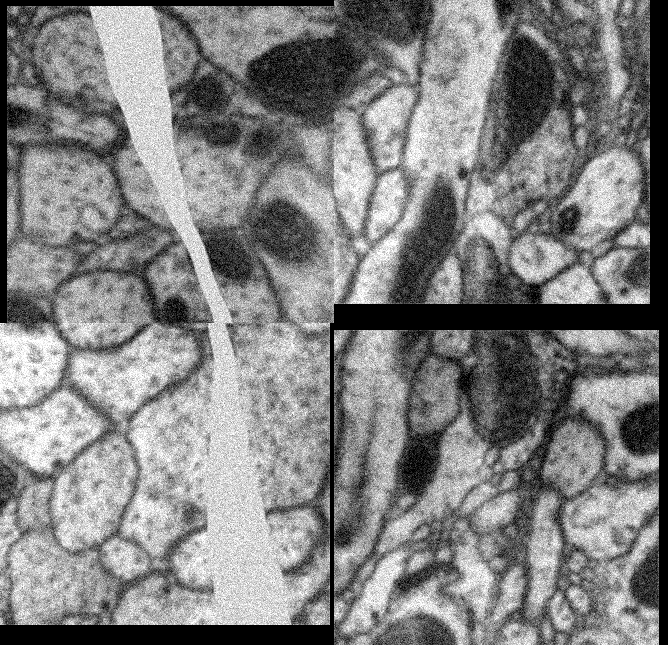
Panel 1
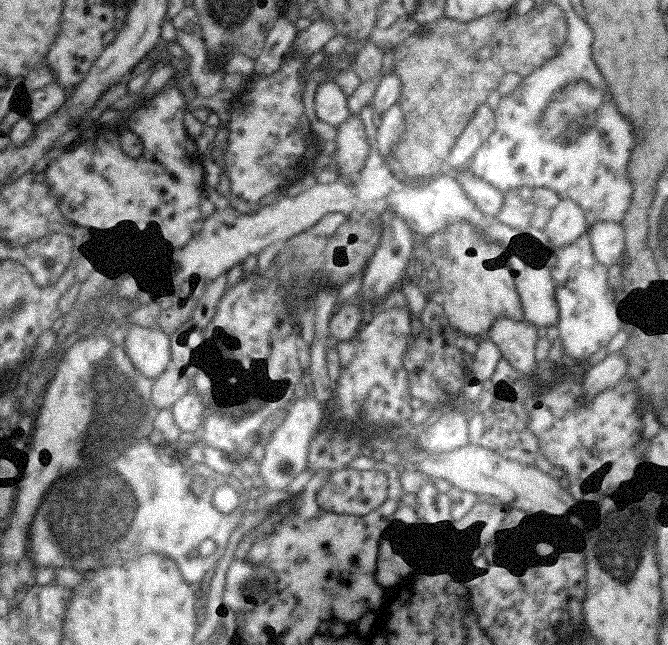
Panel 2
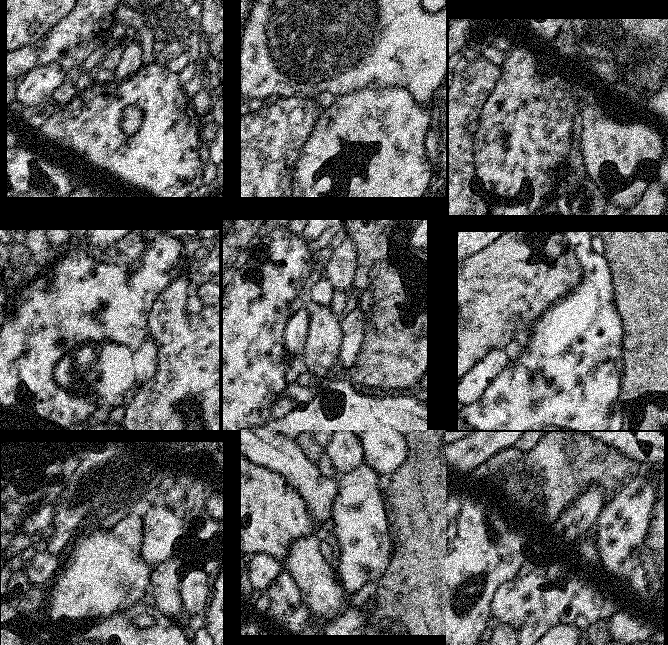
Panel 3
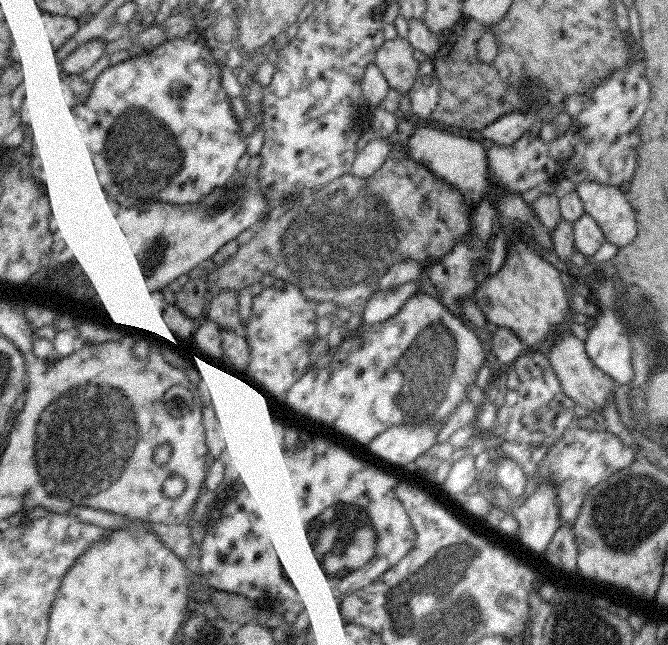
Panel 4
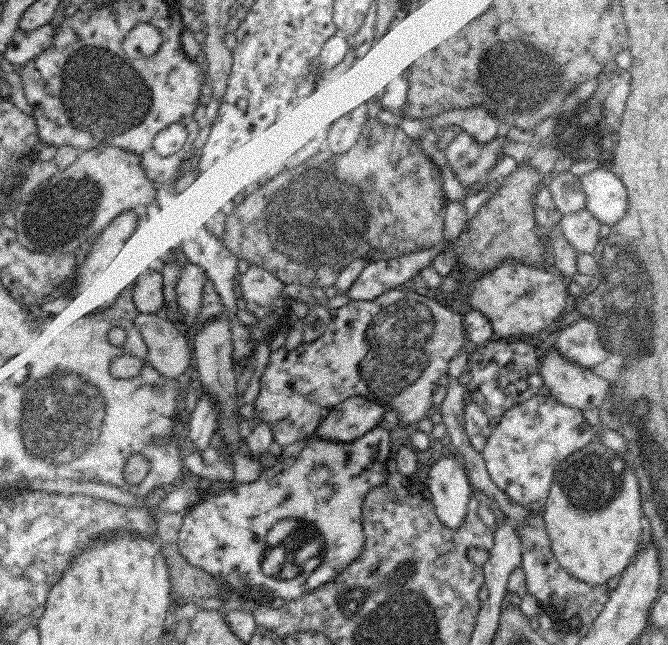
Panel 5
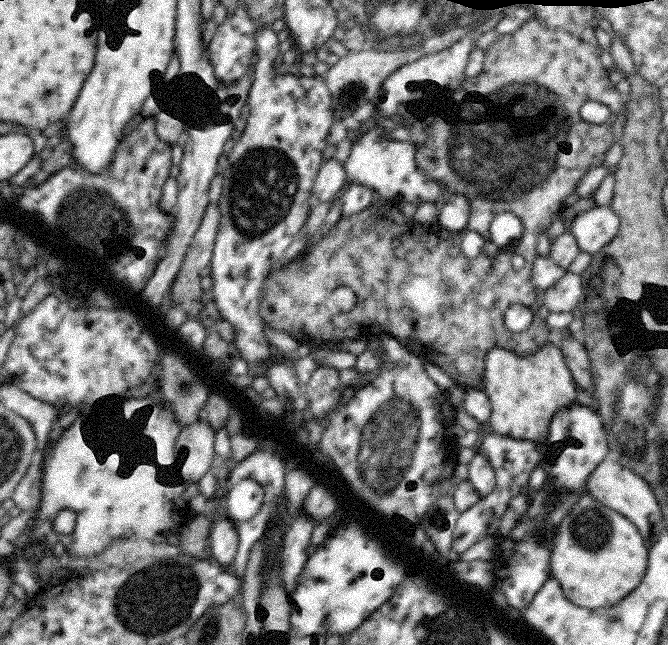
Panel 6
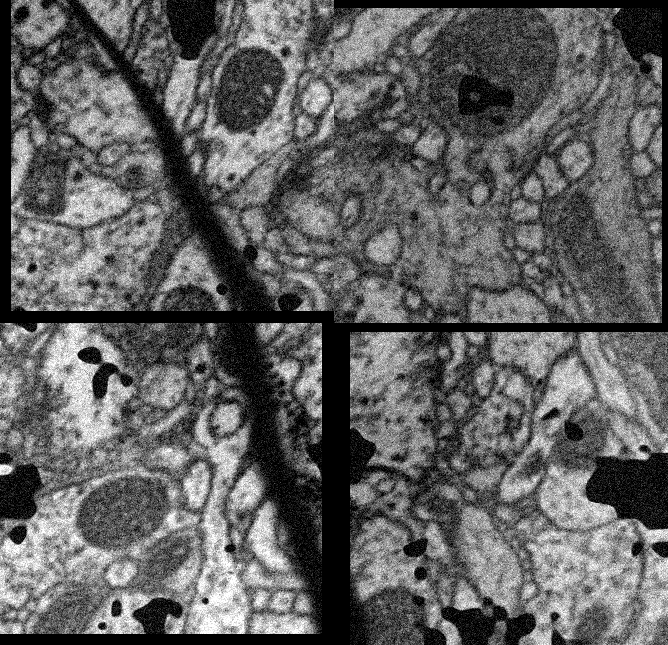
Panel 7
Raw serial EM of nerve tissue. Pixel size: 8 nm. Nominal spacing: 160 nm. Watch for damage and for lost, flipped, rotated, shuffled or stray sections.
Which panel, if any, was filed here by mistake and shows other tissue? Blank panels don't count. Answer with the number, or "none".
1

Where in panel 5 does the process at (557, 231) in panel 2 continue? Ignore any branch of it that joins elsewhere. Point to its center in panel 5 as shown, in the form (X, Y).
(581, 229)

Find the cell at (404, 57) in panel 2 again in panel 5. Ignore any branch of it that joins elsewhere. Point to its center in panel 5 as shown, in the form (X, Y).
(556, 23)

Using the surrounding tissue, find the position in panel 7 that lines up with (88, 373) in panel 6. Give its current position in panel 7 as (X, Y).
(86, 292)

